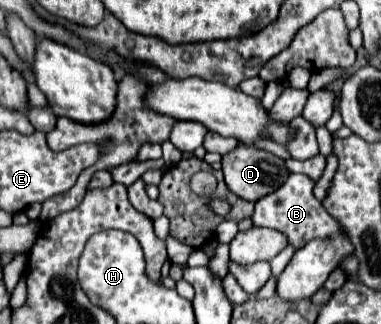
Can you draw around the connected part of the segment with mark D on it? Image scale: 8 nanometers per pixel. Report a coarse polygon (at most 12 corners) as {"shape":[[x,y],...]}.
{"shape":[[249,145],[223,155],[227,187],[259,201],[289,177],[283,159]]}

